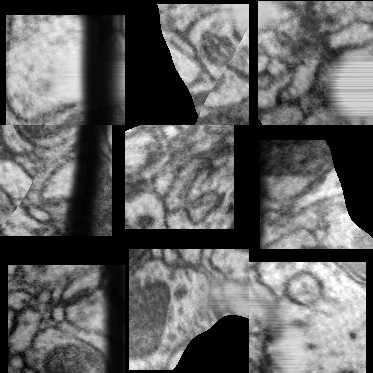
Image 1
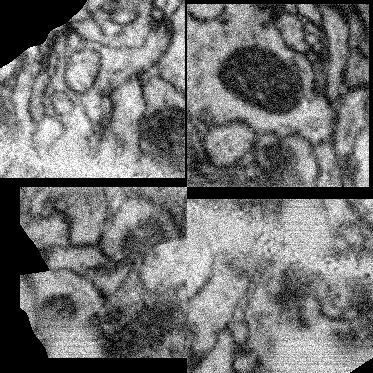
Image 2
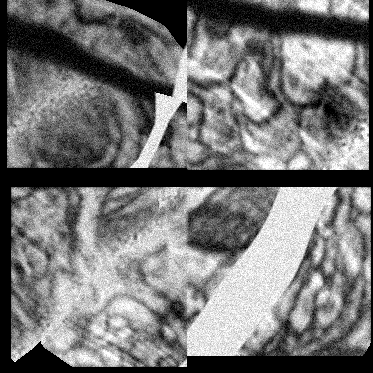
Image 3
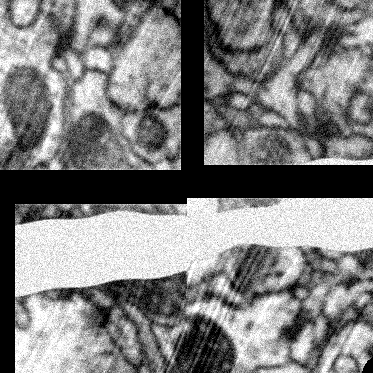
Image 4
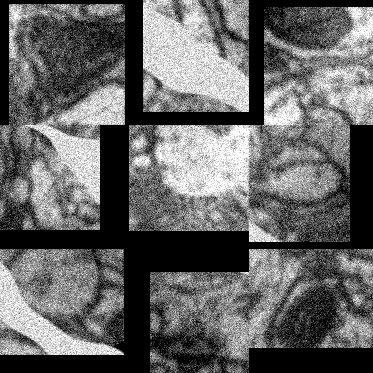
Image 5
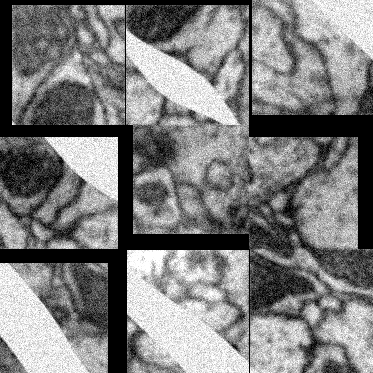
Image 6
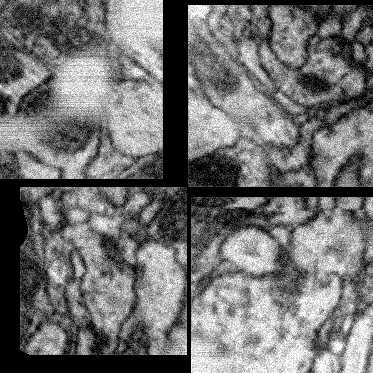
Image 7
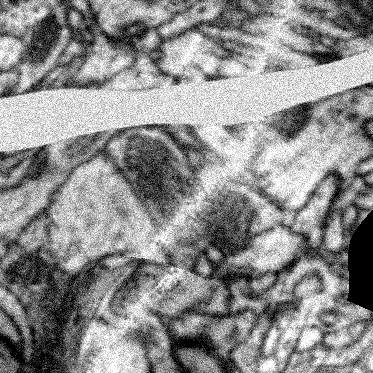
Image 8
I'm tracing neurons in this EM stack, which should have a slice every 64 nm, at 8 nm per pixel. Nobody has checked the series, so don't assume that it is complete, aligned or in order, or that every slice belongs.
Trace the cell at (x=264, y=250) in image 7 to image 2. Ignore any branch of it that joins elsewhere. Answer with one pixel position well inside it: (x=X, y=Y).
(x=224, y=145)

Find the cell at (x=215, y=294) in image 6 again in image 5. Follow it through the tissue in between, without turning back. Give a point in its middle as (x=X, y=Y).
(x=293, y=152)

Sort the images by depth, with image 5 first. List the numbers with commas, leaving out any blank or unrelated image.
5, 6, 1, 4, 3, 2, 8, 7

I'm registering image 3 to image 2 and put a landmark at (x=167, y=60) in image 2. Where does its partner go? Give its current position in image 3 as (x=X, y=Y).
(x=161, y=279)

